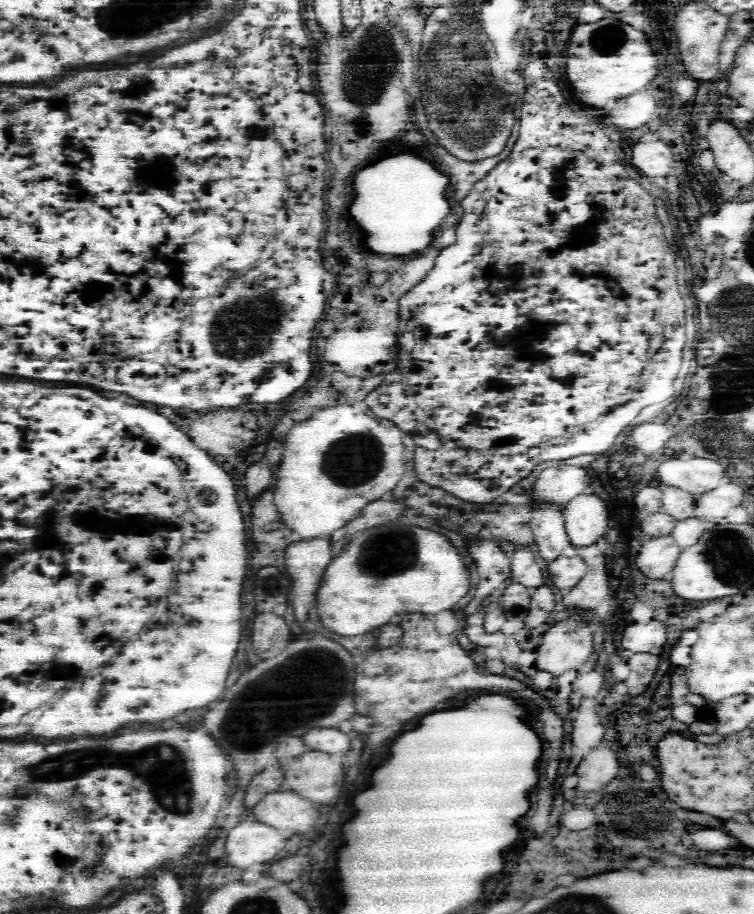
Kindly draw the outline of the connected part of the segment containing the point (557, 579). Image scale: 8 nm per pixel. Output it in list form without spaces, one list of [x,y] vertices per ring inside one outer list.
[[[574,554],[574,556],[558,556],[548,566],[548,572],[552,574],[554,586],[562,594],[568,594],[584,578],[586,570],[588,570],[588,566],[586,566],[584,558],[578,556],[578,554]]]

